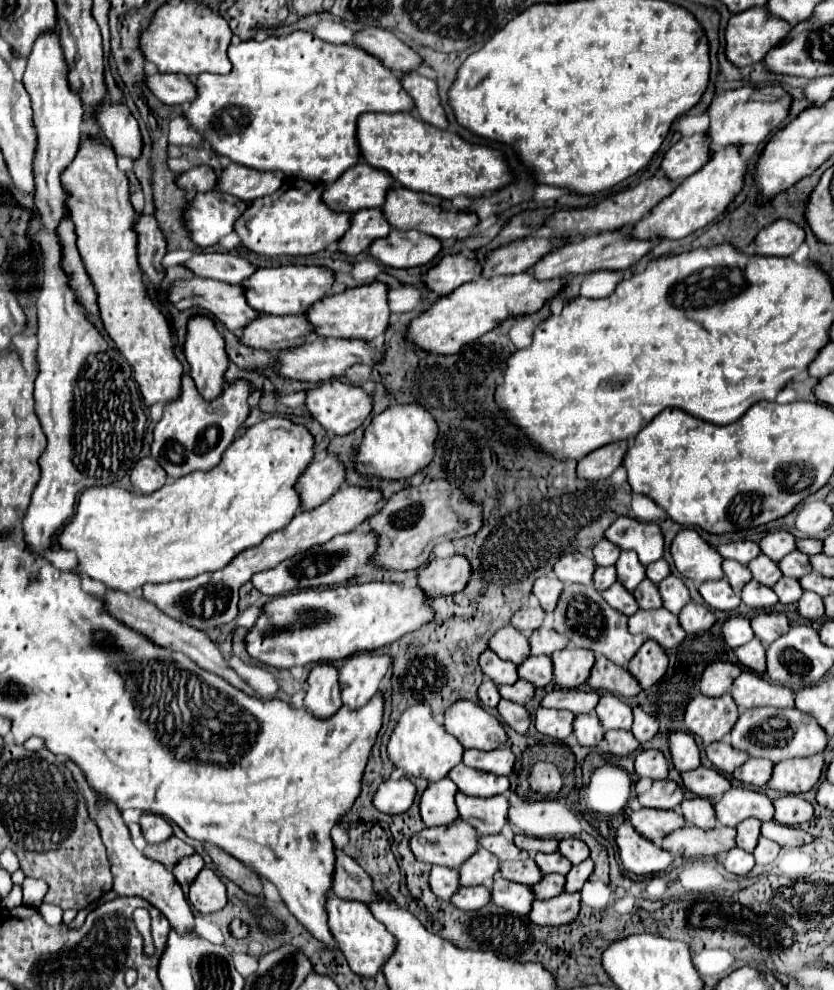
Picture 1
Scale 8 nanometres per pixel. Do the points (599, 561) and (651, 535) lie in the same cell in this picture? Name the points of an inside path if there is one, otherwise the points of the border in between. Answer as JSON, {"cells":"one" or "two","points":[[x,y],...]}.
{"cells":"two","points":[[604,539],[607,539],[610,543],[617,545],[621,550]]}

